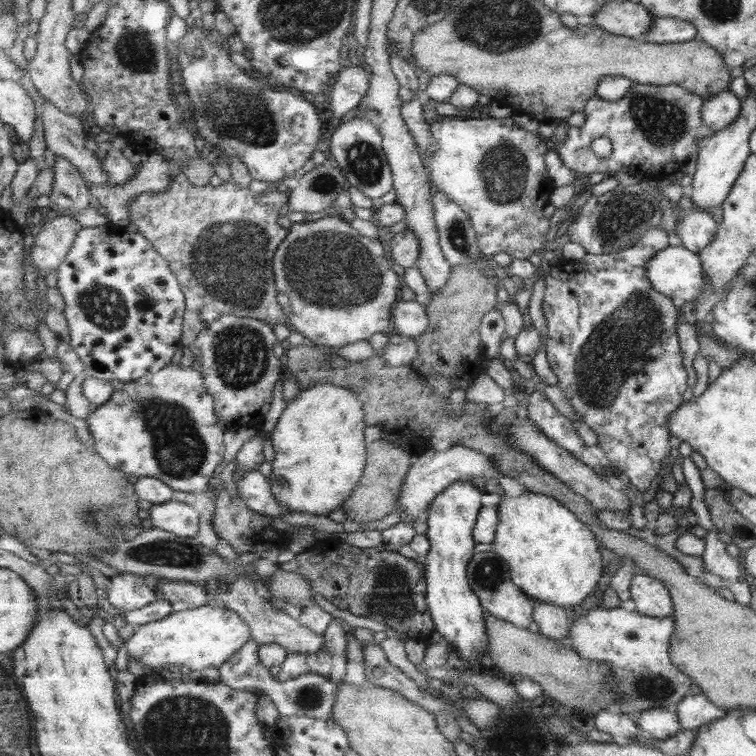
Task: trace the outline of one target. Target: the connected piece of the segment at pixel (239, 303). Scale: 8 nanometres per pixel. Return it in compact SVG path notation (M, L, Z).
M176 170L174 173L169 188L160 193L144 192L135 197L131 201L131 222L138 227L138 232L150 240L153 246L169 261L169 266L175 273L175 276L180 280L180 285L184 289L186 298L186 311L184 314L184 336L181 338L183 345L190 345L205 328L209 328L209 324L213 324L225 314L233 314L240 317L257 318L263 320L269 326L283 326L289 324L289 315L285 313L285 309L281 303L277 301L277 287L275 280L275 272L273 270L273 260L276 256L277 248L280 247L281 242L289 235L288 223L280 217L283 206L289 204L290 193L288 191L275 191L273 189L264 193L262 196L255 196L255 192L250 187L241 188L239 184L235 184L232 180L223 182L222 185L213 187L211 185L197 186L193 185L191 181L185 176L181 170Z

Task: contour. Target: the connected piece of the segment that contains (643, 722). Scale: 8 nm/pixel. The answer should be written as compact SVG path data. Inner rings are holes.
M651 708L642 712L637 723L641 729L647 730L655 739L663 740L682 731L678 712L667 708Z

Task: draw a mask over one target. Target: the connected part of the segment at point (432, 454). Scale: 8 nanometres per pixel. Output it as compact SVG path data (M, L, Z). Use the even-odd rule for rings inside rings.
M455 445L447 451L435 451L428 449L415 460L407 478L405 478L404 490L402 491L401 501L398 503L403 517L414 520L419 516L419 512L428 509L430 505L438 498L453 482L457 480L468 481L473 477L487 476L487 474L501 474L498 470L498 464L493 456L482 454L472 448Z

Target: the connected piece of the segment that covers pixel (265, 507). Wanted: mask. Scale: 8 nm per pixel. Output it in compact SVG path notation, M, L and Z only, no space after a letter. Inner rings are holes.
M260 471L245 472L235 483L240 498L251 511L273 518L281 518L283 513L290 512L273 497L270 479Z

